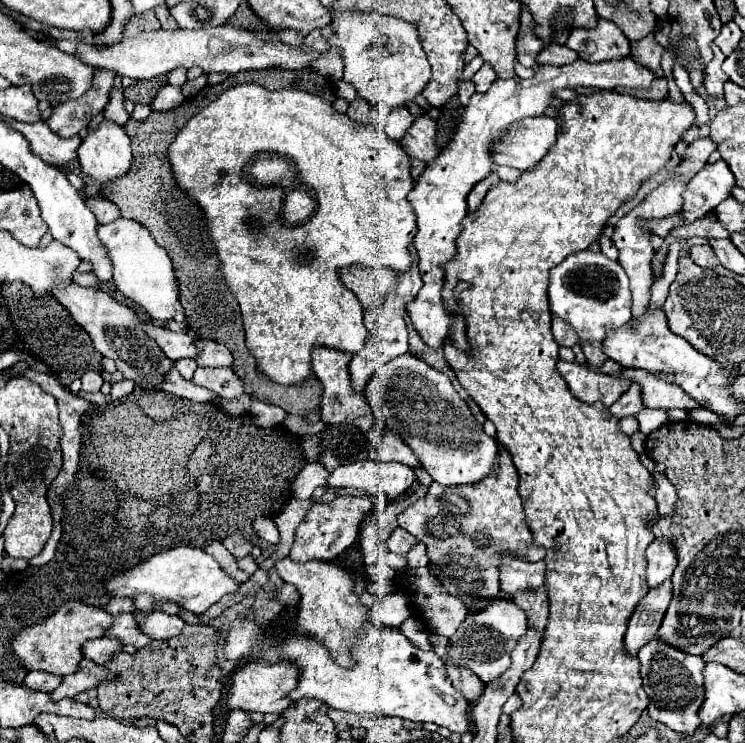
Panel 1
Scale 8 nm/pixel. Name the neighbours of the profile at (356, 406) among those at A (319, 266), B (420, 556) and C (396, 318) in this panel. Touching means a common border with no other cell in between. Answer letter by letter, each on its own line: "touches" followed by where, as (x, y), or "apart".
A: touches (328, 348)
B: apart
C: touches (350, 379)

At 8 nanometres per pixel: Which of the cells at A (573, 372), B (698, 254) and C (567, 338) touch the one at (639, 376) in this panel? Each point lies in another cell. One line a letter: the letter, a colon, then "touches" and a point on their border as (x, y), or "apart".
A: touches (624, 379)
B: apart
C: apart

